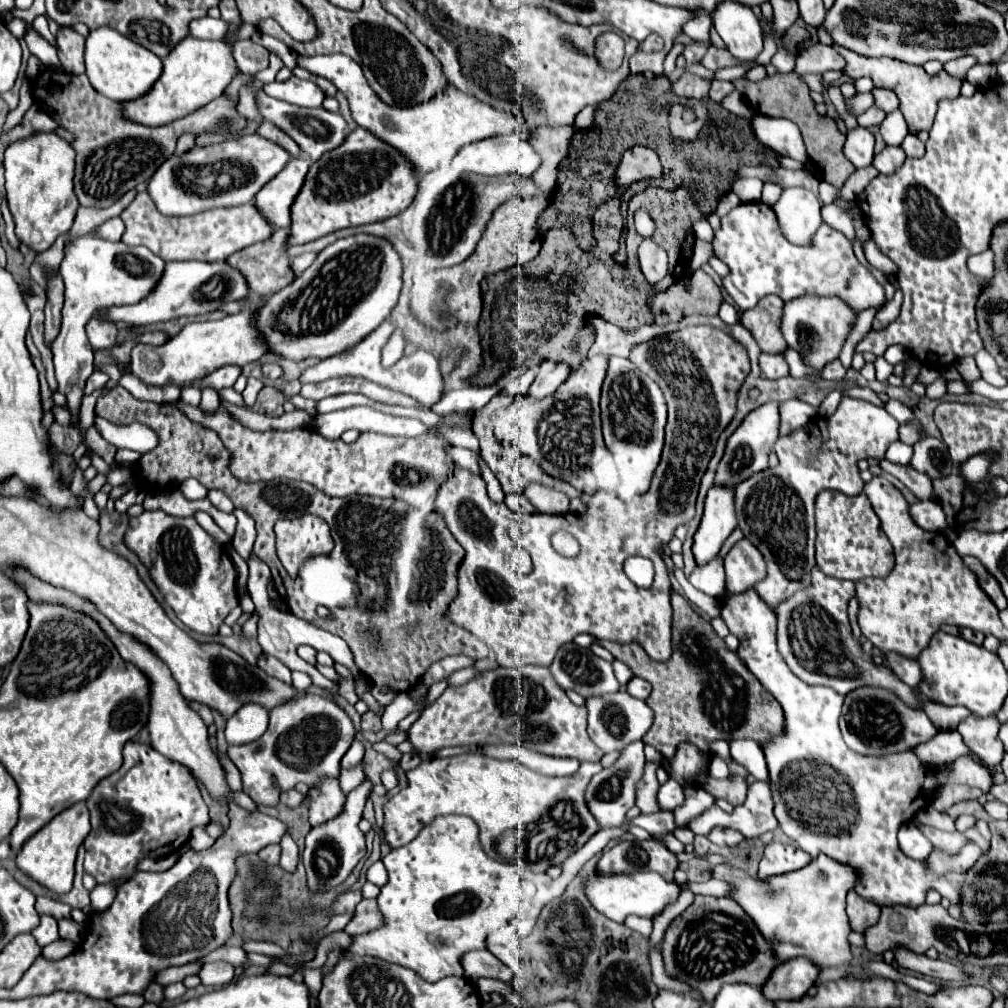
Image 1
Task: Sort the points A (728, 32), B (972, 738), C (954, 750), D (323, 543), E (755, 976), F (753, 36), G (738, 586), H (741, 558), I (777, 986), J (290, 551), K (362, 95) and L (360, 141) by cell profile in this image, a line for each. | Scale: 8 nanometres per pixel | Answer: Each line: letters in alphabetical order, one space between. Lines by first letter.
A F
B
C
D J
E
G H
I
K
L

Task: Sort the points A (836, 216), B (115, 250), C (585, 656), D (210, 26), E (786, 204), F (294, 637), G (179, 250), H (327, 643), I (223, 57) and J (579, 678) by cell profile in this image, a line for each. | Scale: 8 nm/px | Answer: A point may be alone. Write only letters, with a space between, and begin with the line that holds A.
A
B
C J
D
E
F H
G
I

